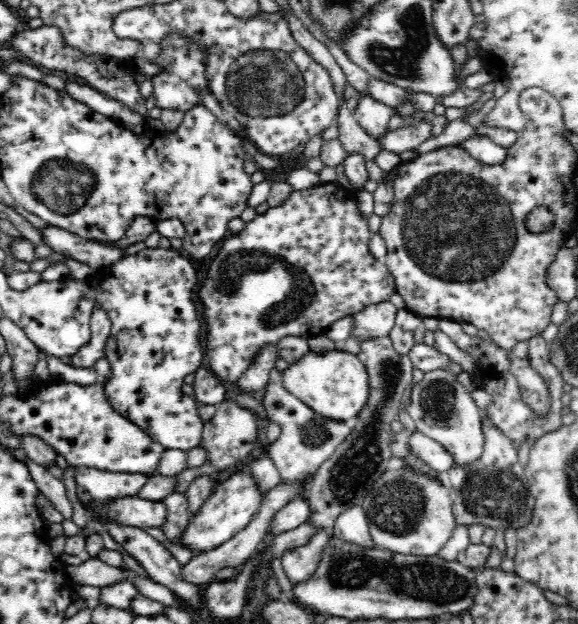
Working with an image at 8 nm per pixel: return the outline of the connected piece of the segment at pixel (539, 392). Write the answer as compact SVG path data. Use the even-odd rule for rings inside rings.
M513 356L509 360L509 370L520 383L521 396L532 412L537 412L539 416L547 412L549 408L548 388L543 377L535 371L531 359Z

